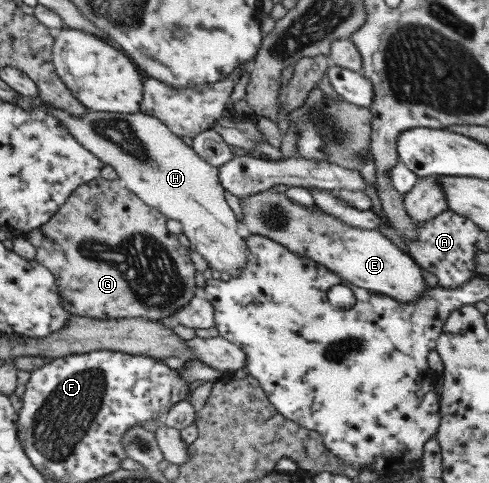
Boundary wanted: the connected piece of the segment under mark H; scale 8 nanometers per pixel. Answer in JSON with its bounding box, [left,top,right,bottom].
[29,96,248,278]

